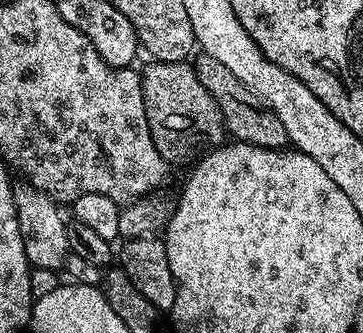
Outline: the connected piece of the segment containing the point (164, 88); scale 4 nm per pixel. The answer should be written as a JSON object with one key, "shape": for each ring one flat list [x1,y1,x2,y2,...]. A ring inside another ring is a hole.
{"shape":[[153,60,147,63,147,66,140,70,144,112,150,125,150,136,160,156,167,160,173,159,174,150,198,146,202,138,206,142,214,142,210,144,221,143,222,134,224,135,222,113,212,96,208,96,208,92,200,84,191,63],[185,130,186,134,182,134]]}

